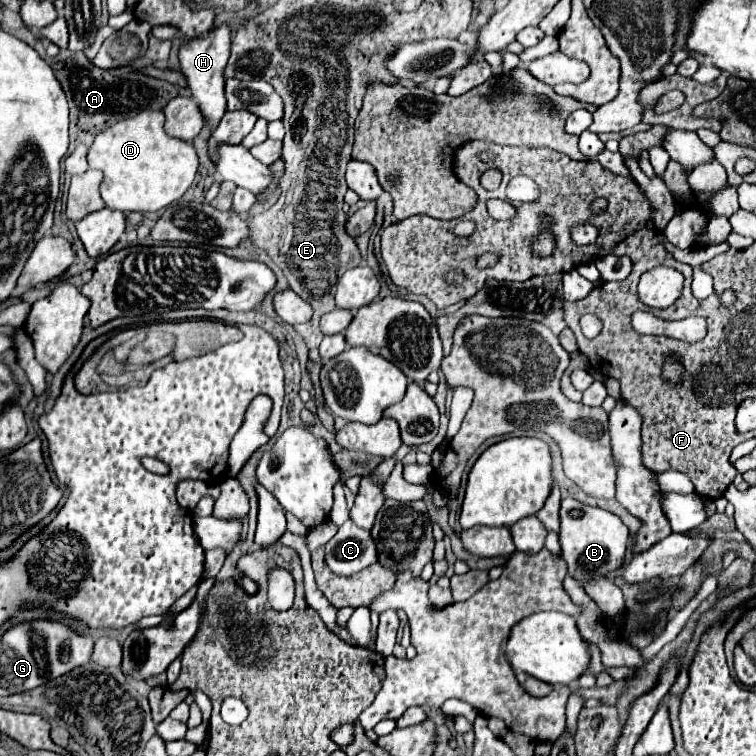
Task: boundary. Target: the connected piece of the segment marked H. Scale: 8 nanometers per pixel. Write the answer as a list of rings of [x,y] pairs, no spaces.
[[[222,25],[216,31],[210,31],[202,37],[196,37],[194,41],[186,43],[180,49],[180,65],[182,65],[182,75],[186,75],[186,83],[188,89],[192,91],[194,101],[198,103],[202,117],[206,121],[206,125],[214,131],[214,127],[218,127],[220,119],[226,113],[226,97],[224,97],[224,69],[228,63],[228,55],[230,55],[230,27]]]

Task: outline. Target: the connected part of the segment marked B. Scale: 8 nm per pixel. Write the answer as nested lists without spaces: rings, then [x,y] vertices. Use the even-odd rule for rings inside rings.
[[[566,497],[560,505],[560,547],[562,557],[568,563],[568,575],[576,581],[590,581],[606,577],[610,571],[616,571],[624,565],[628,541],[628,527],[622,519],[606,509],[588,507],[580,501]]]

